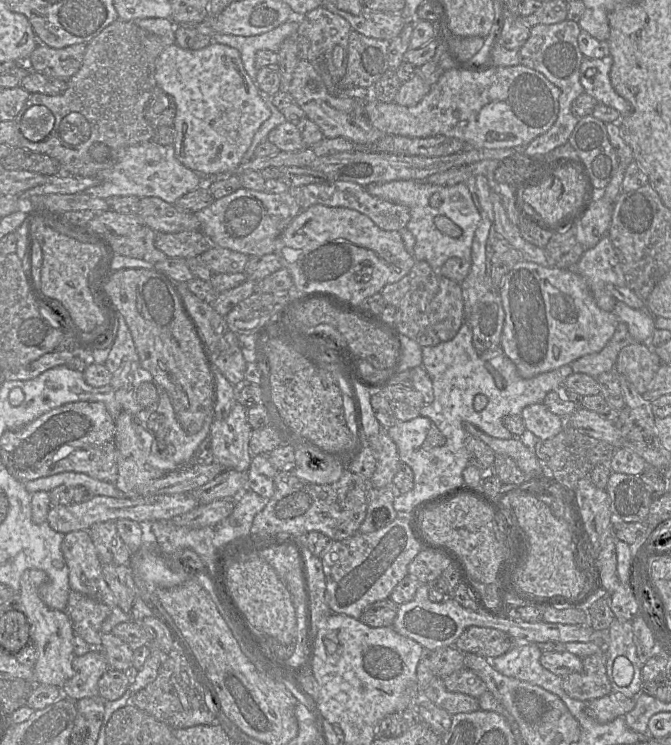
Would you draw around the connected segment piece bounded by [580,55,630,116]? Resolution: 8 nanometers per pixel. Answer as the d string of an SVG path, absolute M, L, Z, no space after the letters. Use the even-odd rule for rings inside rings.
M611 55L601 59L583 58L580 65L580 83L585 93L597 100L616 109L622 116L630 111L630 103L618 95L610 81L610 70L613 64Z

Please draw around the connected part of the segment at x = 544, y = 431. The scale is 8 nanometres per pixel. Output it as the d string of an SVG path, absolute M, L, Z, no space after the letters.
M543 403L526 406L521 417L526 429L541 440L556 436L565 427L565 420L552 413Z

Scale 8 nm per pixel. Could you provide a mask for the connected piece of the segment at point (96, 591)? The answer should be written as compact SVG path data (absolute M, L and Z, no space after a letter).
M89 530L65 534L61 551L68 567L70 590L87 595L111 609L118 606L104 578L102 563Z

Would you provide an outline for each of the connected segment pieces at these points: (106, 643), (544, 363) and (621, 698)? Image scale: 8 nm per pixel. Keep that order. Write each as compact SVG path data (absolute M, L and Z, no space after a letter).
M112 632L102 634L103 654L108 667L125 672L129 685L135 681L138 669L133 666L134 650Z
M521 260L505 276L498 292L505 312L500 346L525 379L571 364L587 354L600 352L620 322L613 311L607 312L598 307L584 278L574 269L541 266Z
M611 692L587 702L586 713L598 723L607 723L630 712L636 698L628 698L619 692Z

